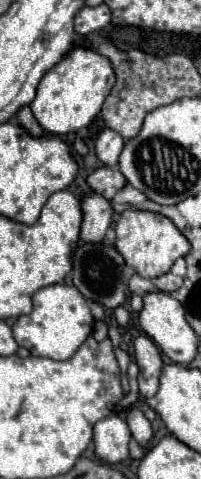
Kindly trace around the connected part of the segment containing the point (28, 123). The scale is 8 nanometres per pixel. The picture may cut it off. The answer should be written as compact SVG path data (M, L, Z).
M24 106L24 108L18 112L18 124L20 124L22 128L26 128L32 136L42 136L42 134L44 134L44 130L42 130L42 126L36 122L30 106Z

